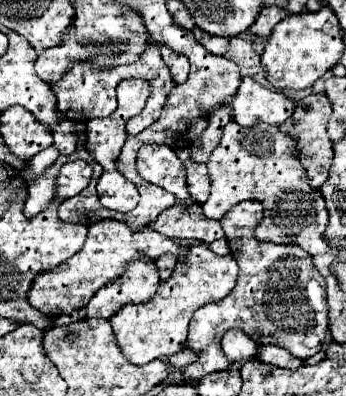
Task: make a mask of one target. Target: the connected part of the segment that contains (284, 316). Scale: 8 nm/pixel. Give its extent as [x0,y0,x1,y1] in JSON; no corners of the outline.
[183,202,327,380]

